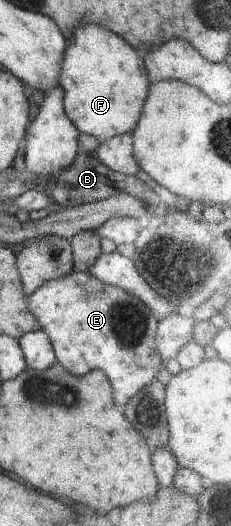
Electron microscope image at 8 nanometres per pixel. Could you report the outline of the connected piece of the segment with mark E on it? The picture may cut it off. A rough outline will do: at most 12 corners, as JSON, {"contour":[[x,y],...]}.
{"contour":[[74,269],[26,300],[74,376],[120,408],[164,368],[157,316]]}

